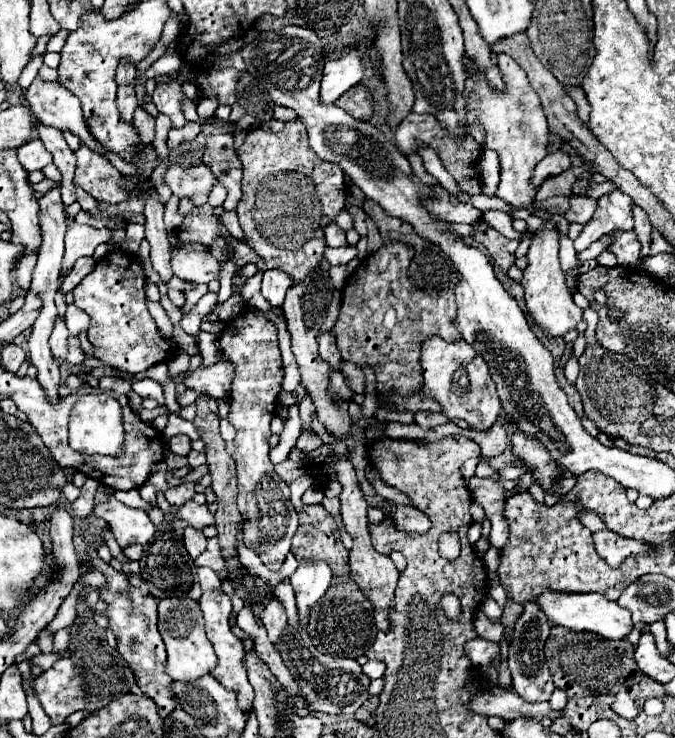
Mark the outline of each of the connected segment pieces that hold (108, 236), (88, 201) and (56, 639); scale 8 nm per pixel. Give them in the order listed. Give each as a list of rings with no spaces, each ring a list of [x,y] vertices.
[[[71,225],[65,235],[65,257],[63,257],[63,271],[69,271],[75,261],[83,255],[93,255],[99,243],[113,243],[121,247],[125,241],[125,229],[109,231],[107,227],[95,229],[91,225]]]
[[[75,187],[75,193],[77,193],[77,203],[79,203],[85,211],[93,213],[95,217],[99,217],[99,207],[97,207],[97,201],[95,201],[95,199],[91,199],[91,195],[83,193],[83,191],[81,191],[81,187]]]
[[[71,626],[57,630],[53,637],[54,652],[59,653],[60,650],[66,650],[69,646],[71,635]]]

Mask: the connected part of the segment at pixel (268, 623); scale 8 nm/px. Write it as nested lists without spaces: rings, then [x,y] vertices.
[[[271,599],[271,603],[263,609],[263,625],[265,625],[265,629],[267,629],[269,641],[271,641],[273,647],[277,649],[279,639],[281,639],[281,635],[283,635],[283,629],[287,627],[285,611],[283,611],[283,607],[279,607],[277,599]]]

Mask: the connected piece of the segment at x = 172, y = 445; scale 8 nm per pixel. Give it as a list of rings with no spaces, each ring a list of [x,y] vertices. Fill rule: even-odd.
[[[175,435],[169,439],[169,451],[175,455],[187,455],[191,451],[191,439],[187,435]]]

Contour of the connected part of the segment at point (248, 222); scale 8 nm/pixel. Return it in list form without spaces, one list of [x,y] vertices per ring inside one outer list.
[[[299,117],[287,121],[285,129],[279,133],[267,133],[261,127],[249,129],[245,143],[239,147],[237,155],[243,165],[243,197],[237,205],[237,215],[249,247],[265,261],[267,269],[285,271],[295,283],[303,281],[311,271],[317,271],[323,261],[325,251],[323,229],[345,207],[347,187],[343,183],[341,167],[319,159],[311,151],[305,127]]]

